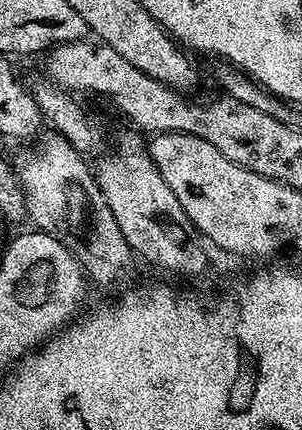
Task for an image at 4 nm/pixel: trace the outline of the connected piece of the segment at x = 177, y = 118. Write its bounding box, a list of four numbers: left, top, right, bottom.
[47,42,185,134]

